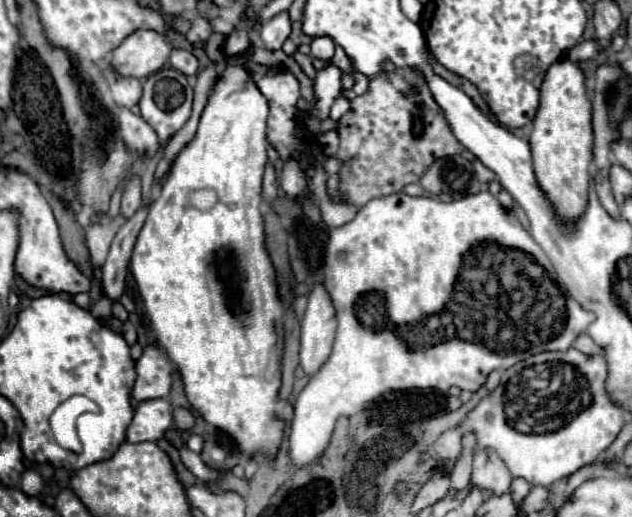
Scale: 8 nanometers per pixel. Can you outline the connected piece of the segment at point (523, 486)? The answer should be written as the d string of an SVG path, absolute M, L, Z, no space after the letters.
M513 479L509 493L513 495L515 501L521 501L521 499L529 493L529 489L531 489L531 485L529 485L525 479Z

